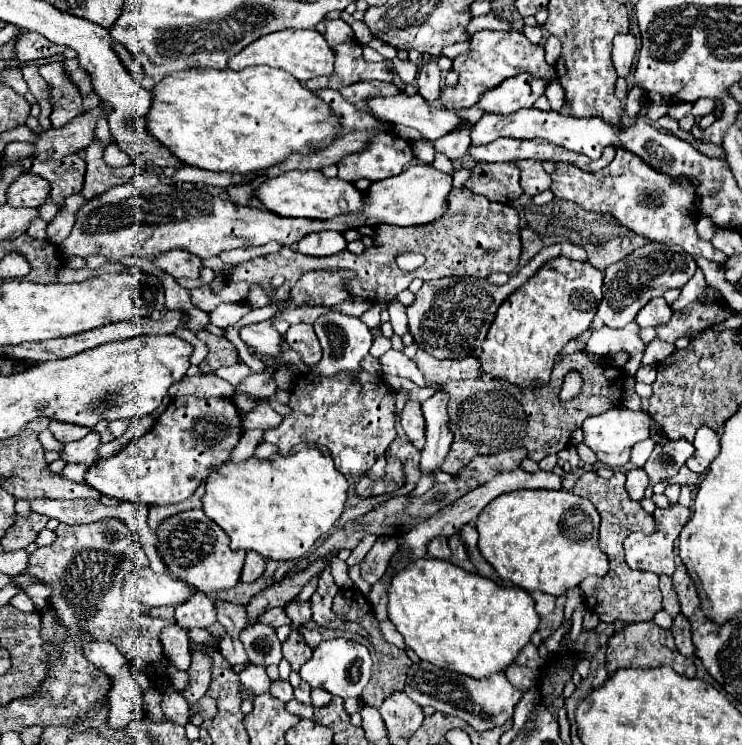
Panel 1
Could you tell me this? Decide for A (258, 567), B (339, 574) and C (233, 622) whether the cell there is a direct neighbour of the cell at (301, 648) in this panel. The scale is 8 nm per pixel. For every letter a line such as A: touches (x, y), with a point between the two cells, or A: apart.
A: apart
B: apart
C: apart

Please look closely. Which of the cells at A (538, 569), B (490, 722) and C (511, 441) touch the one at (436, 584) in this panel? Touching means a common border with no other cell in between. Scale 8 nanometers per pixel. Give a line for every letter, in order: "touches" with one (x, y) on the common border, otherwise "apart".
A: touches (521, 588)
B: touches (460, 672)
C: apart

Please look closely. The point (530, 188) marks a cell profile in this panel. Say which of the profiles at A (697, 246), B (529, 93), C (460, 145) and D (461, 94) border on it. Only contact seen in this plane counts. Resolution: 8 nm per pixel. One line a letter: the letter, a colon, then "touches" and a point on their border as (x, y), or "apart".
A: touches (550, 182)
B: apart
C: apart
D: apart

